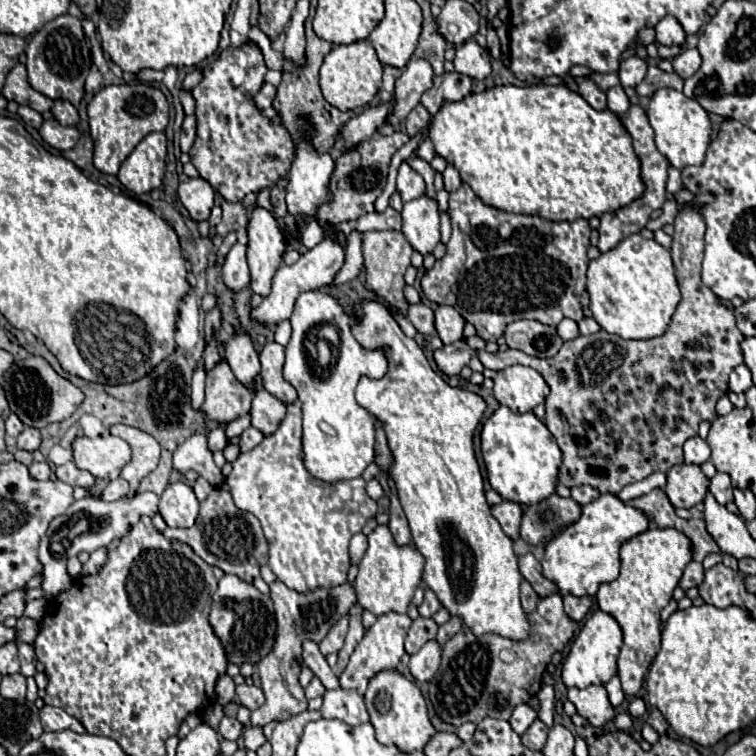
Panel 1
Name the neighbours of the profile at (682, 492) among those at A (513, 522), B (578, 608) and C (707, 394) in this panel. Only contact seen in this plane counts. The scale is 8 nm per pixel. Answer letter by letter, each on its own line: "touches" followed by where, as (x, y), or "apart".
A: apart
B: apart
C: touches (675, 465)

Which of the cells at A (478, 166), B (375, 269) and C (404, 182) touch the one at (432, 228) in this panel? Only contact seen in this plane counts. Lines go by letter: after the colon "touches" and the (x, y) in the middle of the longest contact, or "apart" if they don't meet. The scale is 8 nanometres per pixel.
A: apart
B: touches (408, 241)
C: touches (415, 198)

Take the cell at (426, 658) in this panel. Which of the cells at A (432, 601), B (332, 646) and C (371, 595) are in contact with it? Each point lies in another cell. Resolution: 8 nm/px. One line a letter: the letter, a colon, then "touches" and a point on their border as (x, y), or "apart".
A: apart
B: apart
C: apart

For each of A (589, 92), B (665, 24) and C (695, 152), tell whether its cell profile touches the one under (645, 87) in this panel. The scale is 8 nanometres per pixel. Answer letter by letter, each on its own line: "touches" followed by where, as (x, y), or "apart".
A: apart
B: apart
C: touches (665, 87)

